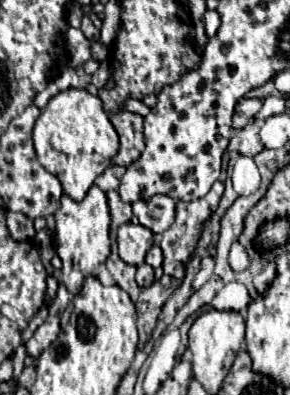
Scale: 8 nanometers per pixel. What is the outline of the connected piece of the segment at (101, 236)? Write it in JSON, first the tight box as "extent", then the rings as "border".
{"extent":[54,186,110,294],"border":[[[92,186],[82,202],[74,202],[64,194],[60,198],[60,208],[54,216],[56,216],[56,254],[62,260],[62,284],[72,294],[78,294],[82,290],[84,278],[98,276],[98,266],[106,262],[106,258],[110,256],[110,238],[108,238],[110,212],[106,194],[98,186]]]}

